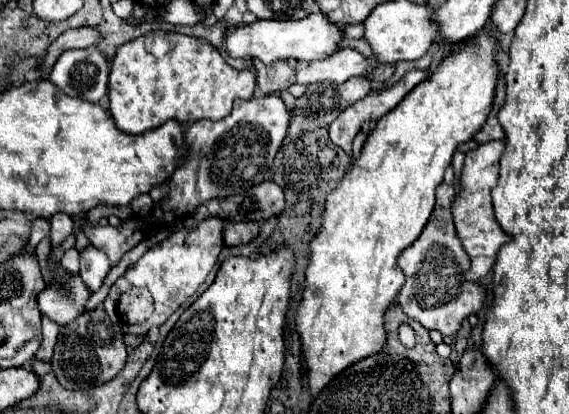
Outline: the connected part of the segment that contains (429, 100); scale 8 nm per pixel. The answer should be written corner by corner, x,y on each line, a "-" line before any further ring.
484,28
476,34
474,44
466,44
444,58
428,80
418,84
394,110
376,122
376,128
364,142
360,156
326,196
322,226
310,240
304,294
296,310
296,332
302,344
302,360
312,398
316,398
340,372
344,372
344,368
360,362
360,358
364,360
384,350
384,312
396,300
396,294
406,282
396,258
422,234
434,210
434,190
444,180
444,170
450,166
454,150
458,144
474,138
490,114
498,80
496,48
498,40
488,28

